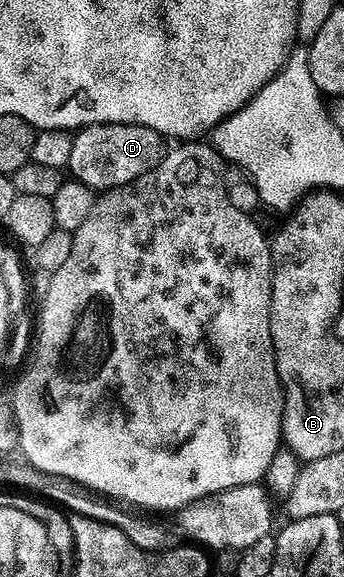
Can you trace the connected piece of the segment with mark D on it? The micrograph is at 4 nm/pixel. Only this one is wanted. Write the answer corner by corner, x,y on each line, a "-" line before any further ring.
89,124
73,135
71,151
66,171
74,179
102,194
117,186
125,186
141,174
149,174
163,161
165,155
165,138
149,126
136,124

